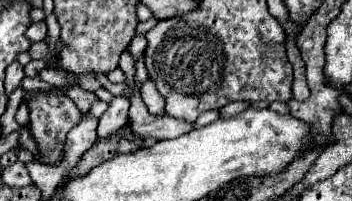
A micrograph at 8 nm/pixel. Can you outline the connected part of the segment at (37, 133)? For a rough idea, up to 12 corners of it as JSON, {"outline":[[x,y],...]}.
{"outline":[[28,93],[42,163],[58,165],[82,113],[62,93]]}

